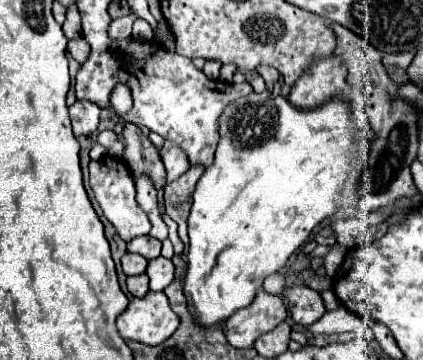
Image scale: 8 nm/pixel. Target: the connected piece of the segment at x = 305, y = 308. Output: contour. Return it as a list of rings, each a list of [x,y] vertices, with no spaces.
[[[290,286],[282,292],[282,298],[286,298],[290,304],[292,320],[302,326],[314,324],[326,312],[322,296],[306,286]]]

